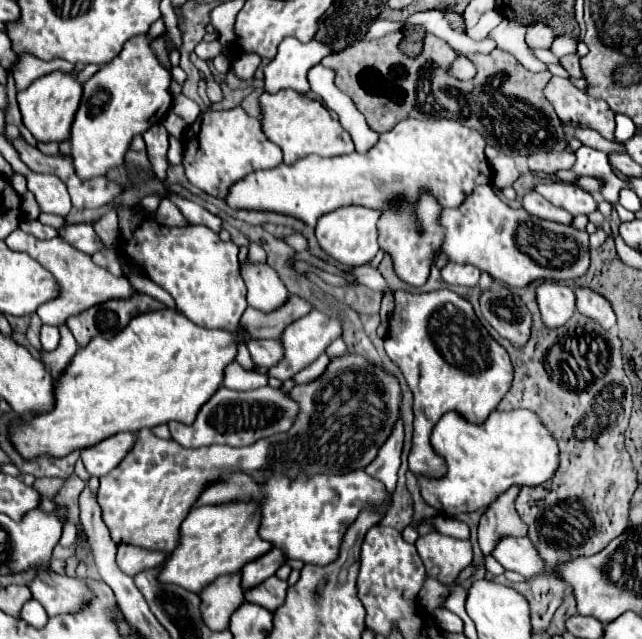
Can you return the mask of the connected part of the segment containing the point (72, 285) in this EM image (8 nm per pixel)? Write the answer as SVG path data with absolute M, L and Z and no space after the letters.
M16 229L14 233L10 233L6 237L6 243L10 249L14 251L24 251L28 253L32 259L36 259L46 271L50 271L60 287L60 295L56 299L50 299L48 303L38 307L38 317L42 317L42 323L46 325L62 325L68 317L78 315L80 311L86 311L92 305L104 303L108 299L124 299L130 297L134 291L128 283L126 277L114 277L112 273L108 273L106 269L98 267L90 255L80 253L78 249L70 247L66 241L62 241L60 237L54 237L50 241L40 241L30 233L24 233L22 229Z

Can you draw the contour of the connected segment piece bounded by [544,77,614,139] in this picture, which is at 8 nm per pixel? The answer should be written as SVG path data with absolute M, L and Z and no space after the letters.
M552 77L544 93L564 123L588 127L604 139L614 139L614 113L602 99L594 99L576 89L566 77Z

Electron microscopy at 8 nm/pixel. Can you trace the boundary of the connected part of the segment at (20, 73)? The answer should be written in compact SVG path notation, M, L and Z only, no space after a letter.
M20 53L18 55L18 65L14 67L14 79L16 79L16 89L22 91L26 89L32 81L36 81L38 77L46 75L55 70L62 70L70 73L75 66L63 59L55 59L50 62L40 61L34 55L28 53Z

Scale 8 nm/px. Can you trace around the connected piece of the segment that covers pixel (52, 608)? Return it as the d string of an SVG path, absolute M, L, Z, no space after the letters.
M38 571L28 587L50 617L80 611L90 601L90 589L78 577L58 575L54 571Z

